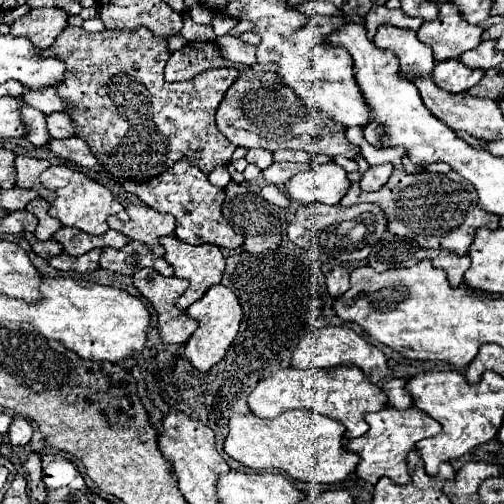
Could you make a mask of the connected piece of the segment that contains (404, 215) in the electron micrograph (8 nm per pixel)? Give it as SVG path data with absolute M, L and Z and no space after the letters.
M399 163L395 165L393 175L383 189L367 193L361 187L351 187L341 199L341 205L345 207L357 203L377 203L387 215L389 233L415 239L423 249L447 249L465 255L469 251L469 245L473 243L475 229L499 227L499 217L483 211L477 205L475 187L471 187L471 183L467 183L467 179L463 179L457 171L449 171L445 175L429 171L405 173L403 163Z

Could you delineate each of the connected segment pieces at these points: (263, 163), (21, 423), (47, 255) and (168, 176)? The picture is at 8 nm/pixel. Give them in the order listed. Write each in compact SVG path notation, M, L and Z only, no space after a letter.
M249 149L249 153L247 153L245 159L247 159L247 163L257 165L261 171L273 165L273 153L265 151L265 149Z
M15 417L11 421L9 433L7 433L9 435L9 443L11 445L27 445L31 441L31 433L33 433L31 423L27 419L23 419L23 417Z
M25 233L25 239L29 241L33 253L39 255L39 257L43 257L43 259L51 259L51 257L63 253L63 247L61 247L57 241L53 241L53 239L49 239L49 241L39 241L33 233Z
M185 157L181 161L177 161L171 169L167 169L163 175L147 181L147 183L125 183L121 181L121 185L125 185L125 189L133 195L137 195L143 203L155 207L157 211L161 213L171 213L175 219L177 219L177 227L175 227L175 235L185 241L185 243L191 243L191 245L201 245L201 243L211 243L211 245L217 245L217 247L227 247L227 249L239 249L243 245L243 235L235 233L233 227L223 219L223 213L221 213L221 207L223 207L223 201L225 201L225 189L221 187L215 187L209 183L207 175L201 173L197 167L191 165L191 161Z

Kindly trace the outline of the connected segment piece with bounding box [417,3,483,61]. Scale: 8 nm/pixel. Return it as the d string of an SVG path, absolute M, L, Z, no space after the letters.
M443 3L435 21L423 23L417 31L419 41L427 43L433 49L435 61L457 59L469 49L475 49L481 43L483 29L469 25L453 3Z

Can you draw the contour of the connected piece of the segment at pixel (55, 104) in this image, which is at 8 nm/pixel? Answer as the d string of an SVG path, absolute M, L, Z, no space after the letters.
M27 89L25 95L27 103L33 107L33 109L39 109L43 115L51 115L51 113L57 113L57 111L65 111L65 101L59 97L57 91L51 89L41 89L41 91L33 91L33 89Z

